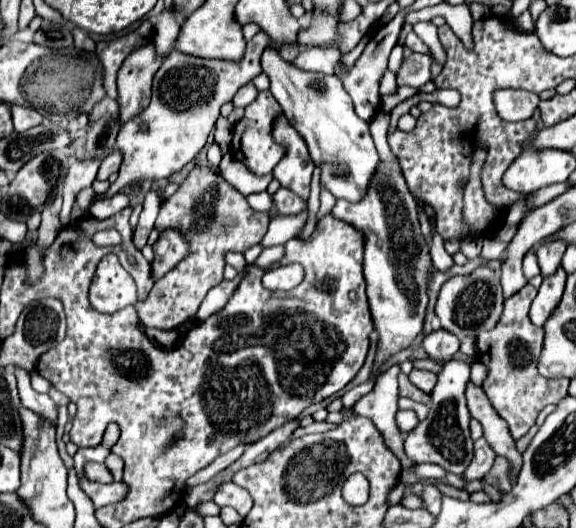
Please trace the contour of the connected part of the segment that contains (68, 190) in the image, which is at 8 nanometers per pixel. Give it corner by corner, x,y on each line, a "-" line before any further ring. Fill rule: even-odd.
98,158
84,160
84,162
74,162
70,166
70,170
66,174
66,180
64,180
64,186
62,186
62,198
64,198
62,212
60,212
62,226
70,224
70,212
72,212
74,200
76,200
76,196
82,188
92,186
92,182
96,178
96,172
98,172
98,166
100,166

